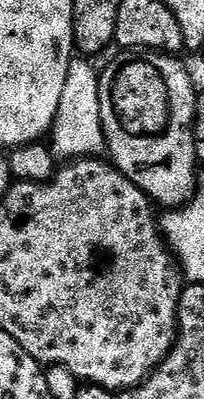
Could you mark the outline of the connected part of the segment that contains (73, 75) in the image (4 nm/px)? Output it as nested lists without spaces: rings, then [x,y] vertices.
[[[72,61],[69,76],[65,76],[61,104],[57,108],[55,124],[49,135],[49,145],[59,160],[91,160],[94,159],[94,154],[104,153],[107,150],[107,140],[101,120],[100,71],[94,70],[87,62],[90,61]]]

